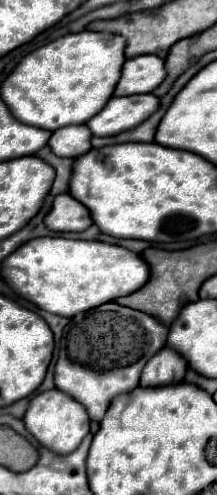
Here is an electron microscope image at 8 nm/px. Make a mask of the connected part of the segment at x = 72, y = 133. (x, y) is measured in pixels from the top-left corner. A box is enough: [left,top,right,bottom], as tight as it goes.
[49,125,91,157]

